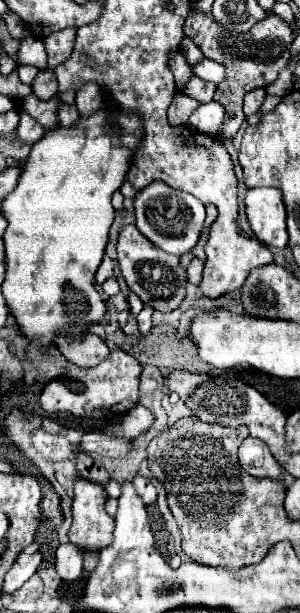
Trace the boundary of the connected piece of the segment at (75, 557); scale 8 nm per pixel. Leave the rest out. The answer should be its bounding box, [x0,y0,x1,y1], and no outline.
[55,542,83,582]

